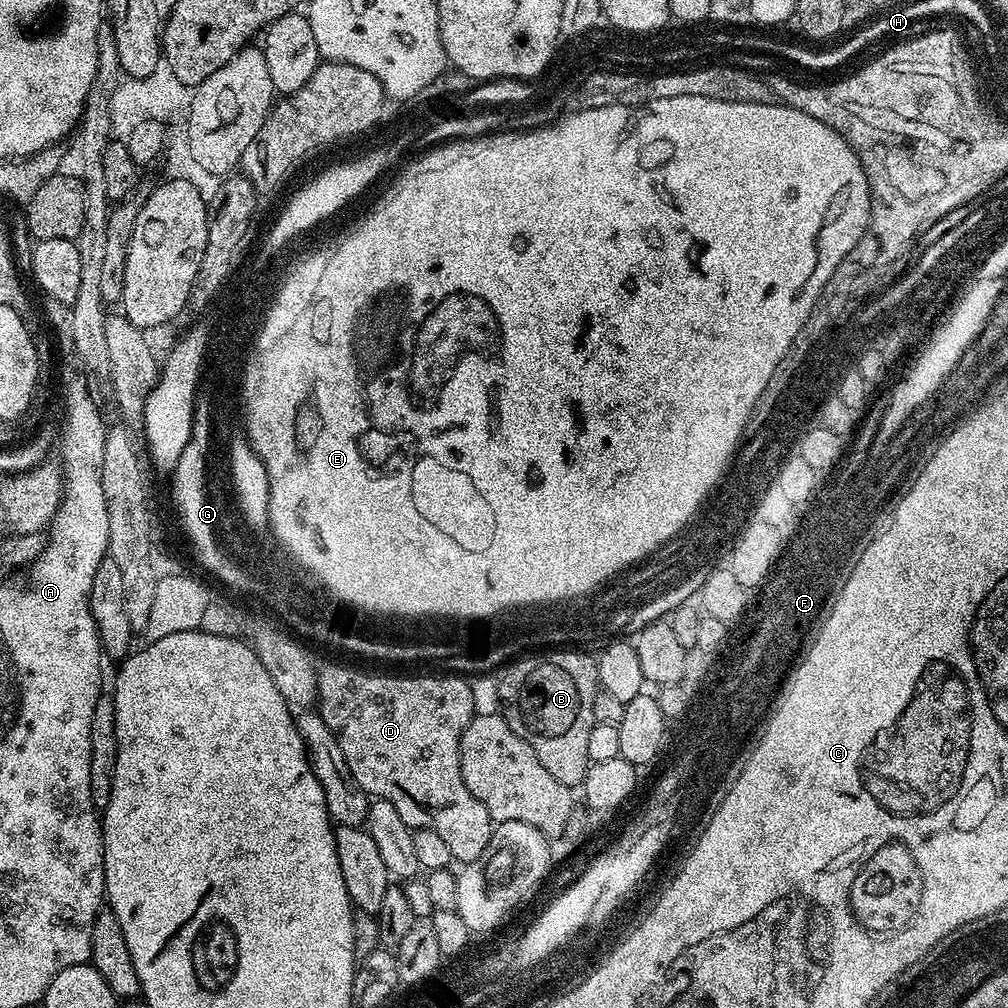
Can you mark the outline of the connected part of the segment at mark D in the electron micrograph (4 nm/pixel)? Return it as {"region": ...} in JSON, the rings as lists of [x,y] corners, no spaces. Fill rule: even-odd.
{"region":[[[328,664],[325,668],[319,669],[316,677],[316,704],[322,722],[326,722],[326,726],[330,726],[330,730],[334,734],[334,738],[338,738],[338,746],[342,750],[342,758],[346,758],[346,766],[348,767],[348,775],[356,781],[356,785],[367,792],[369,797],[382,798],[390,805],[398,810],[399,817],[405,822],[406,826],[411,830],[425,828],[426,830],[434,830],[434,834],[439,834],[446,842],[446,846],[450,846],[450,854],[453,861],[467,862],[469,860],[477,860],[478,857],[486,850],[486,846],[492,837],[494,821],[491,814],[486,810],[486,806],[482,806],[482,802],[478,802],[478,798],[474,798],[474,794],[470,794],[470,790],[466,790],[466,782],[462,782],[462,766],[460,765],[460,739],[466,730],[466,726],[476,715],[474,710],[474,698],[470,694],[470,686],[468,680],[463,675],[451,674],[452,676],[375,676],[372,672],[359,672],[356,668],[343,668],[340,664]]]}

